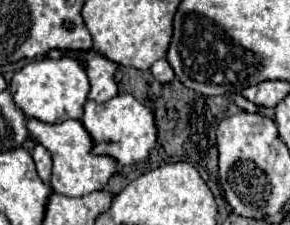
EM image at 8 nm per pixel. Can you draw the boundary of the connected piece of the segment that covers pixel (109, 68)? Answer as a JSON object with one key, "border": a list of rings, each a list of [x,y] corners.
{"border":[[[94,50],[78,52],[88,58],[88,78],[90,78],[90,94],[88,98],[94,102],[106,102],[118,94],[118,84],[114,82],[114,72],[118,70],[118,64],[106,60]]]}

